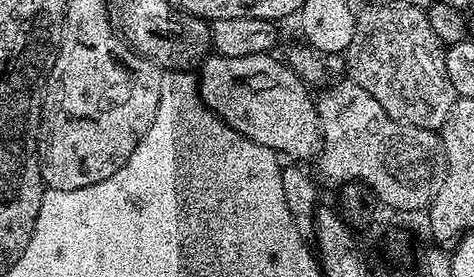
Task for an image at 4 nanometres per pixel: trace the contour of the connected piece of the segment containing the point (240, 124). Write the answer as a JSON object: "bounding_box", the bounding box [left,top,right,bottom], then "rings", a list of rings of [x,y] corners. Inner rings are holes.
{"bounding_box":[198,52,322,162],"rings":[[[267,52],[245,57],[208,55],[198,69],[200,101],[238,134],[293,161],[306,162],[322,147],[316,102],[299,74],[274,56]]]}

